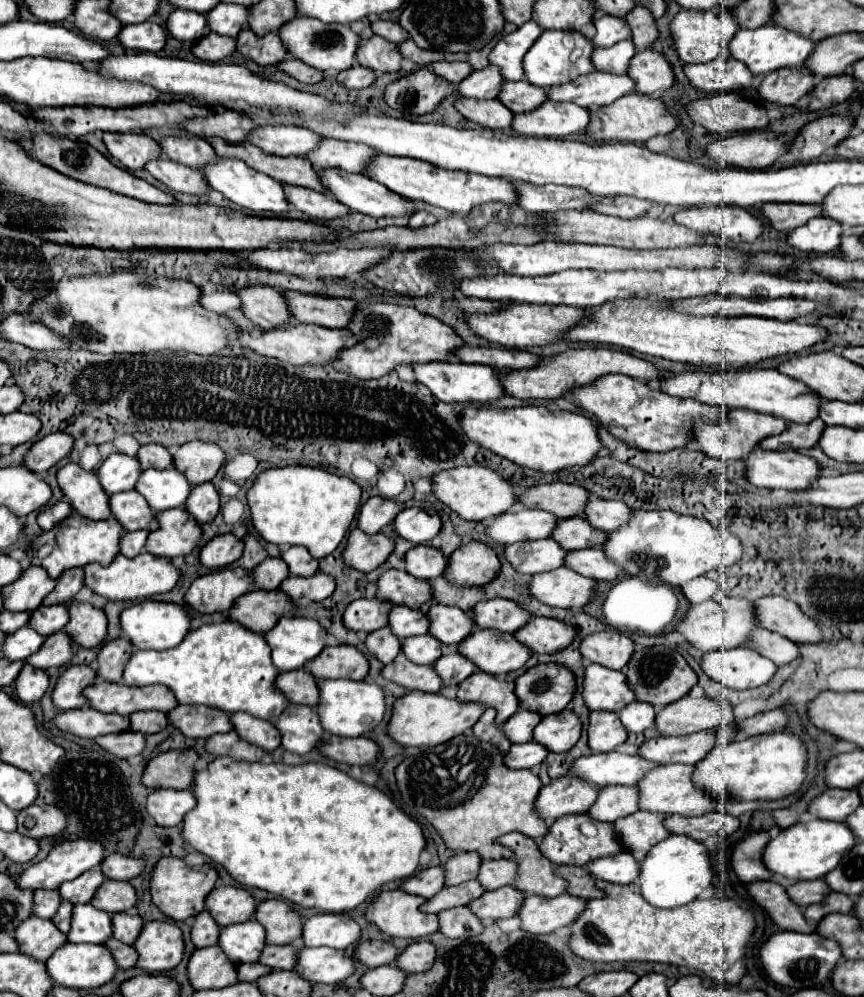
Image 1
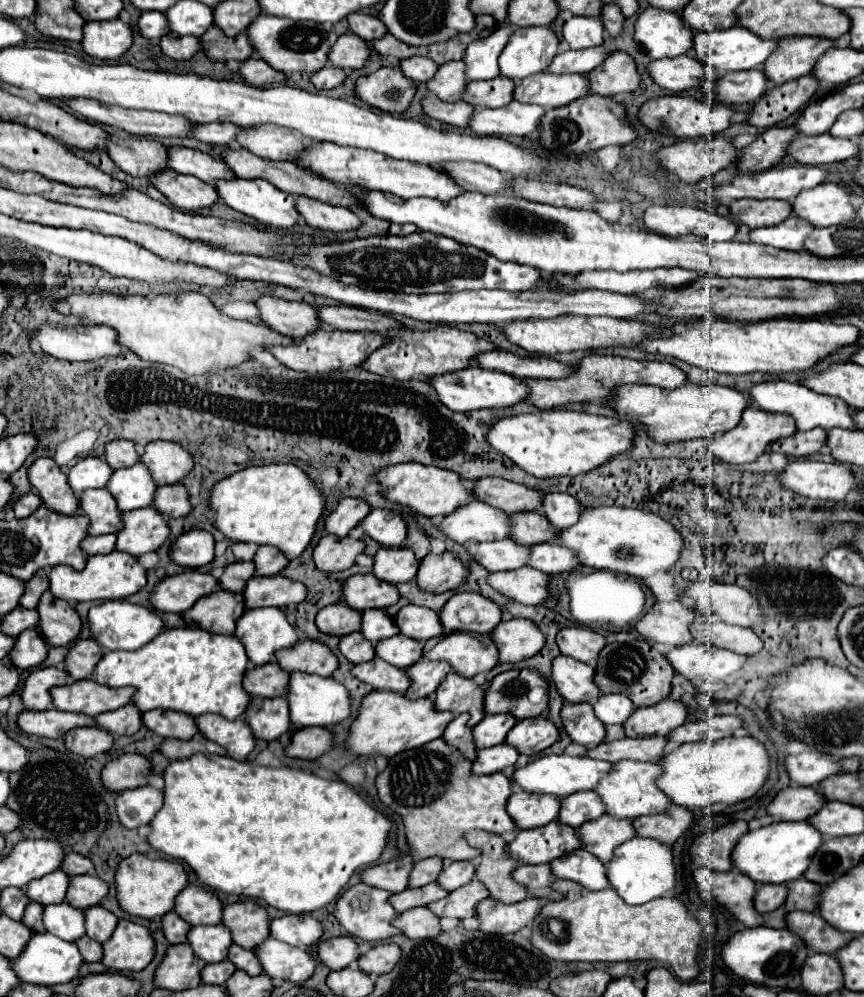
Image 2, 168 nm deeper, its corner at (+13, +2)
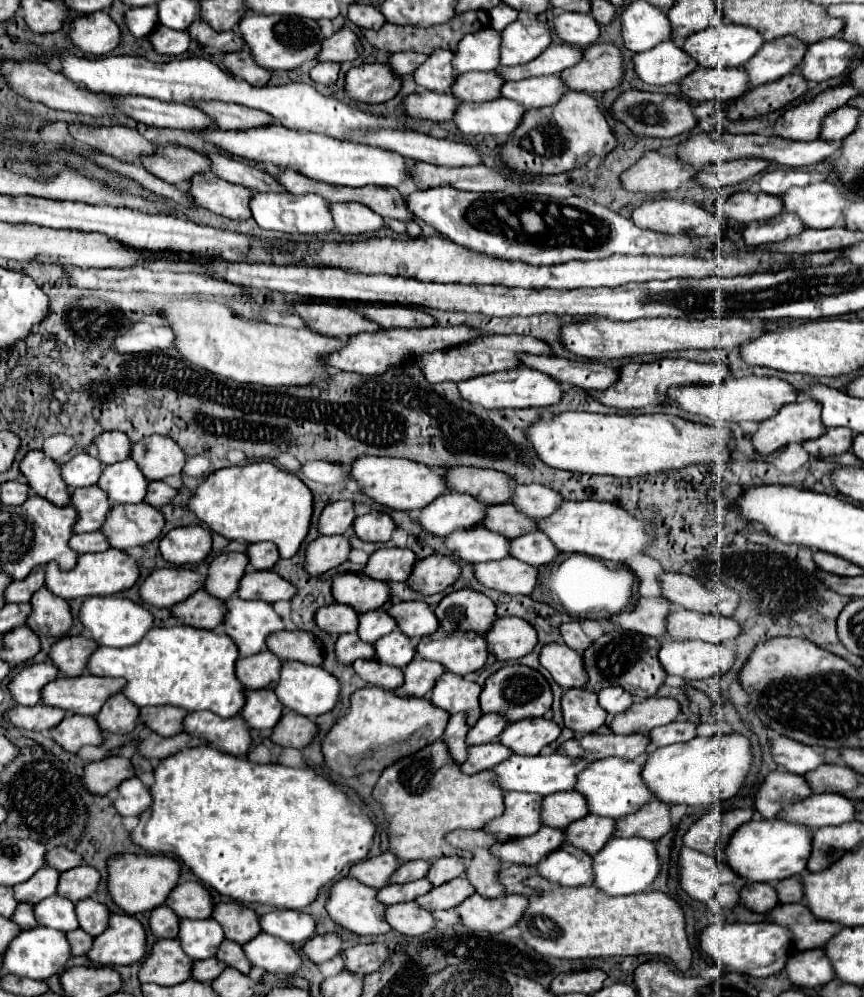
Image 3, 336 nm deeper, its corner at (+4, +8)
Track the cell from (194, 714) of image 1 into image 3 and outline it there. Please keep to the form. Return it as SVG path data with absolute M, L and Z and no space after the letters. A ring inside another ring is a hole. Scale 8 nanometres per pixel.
M141 707L141 721L155 733L163 737L171 737L181 733L181 721L185 719L185 711L179 707Z

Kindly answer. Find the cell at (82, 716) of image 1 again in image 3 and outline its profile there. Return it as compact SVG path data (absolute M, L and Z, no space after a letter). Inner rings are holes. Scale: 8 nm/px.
M37 703L33 707L15 705L15 707L7 709L3 713L3 717L11 725L27 729L27 731L47 731L47 729L55 727L57 723L61 723L61 719L65 717L65 711L55 709L55 707L47 707L43 703Z

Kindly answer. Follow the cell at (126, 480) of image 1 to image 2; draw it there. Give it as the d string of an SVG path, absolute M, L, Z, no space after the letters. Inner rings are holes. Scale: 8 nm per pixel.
M84 457L74 467L68 469L68 483L76 495L86 489L106 487L108 479L112 477L112 467L100 457Z

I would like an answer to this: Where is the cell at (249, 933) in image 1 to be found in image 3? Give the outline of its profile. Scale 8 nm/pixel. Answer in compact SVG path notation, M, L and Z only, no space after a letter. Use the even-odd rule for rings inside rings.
M181 919L179 921L179 935L177 941L181 943L181 949L191 959L209 959L215 957L219 943L225 939L221 925L215 923L215 919Z

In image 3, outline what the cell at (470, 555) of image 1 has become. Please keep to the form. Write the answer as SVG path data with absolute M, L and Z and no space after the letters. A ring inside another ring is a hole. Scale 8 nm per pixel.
M431 555L415 563L413 573L407 579L407 585L423 595L433 595L453 585L457 581L457 575L459 575L459 565L451 557Z

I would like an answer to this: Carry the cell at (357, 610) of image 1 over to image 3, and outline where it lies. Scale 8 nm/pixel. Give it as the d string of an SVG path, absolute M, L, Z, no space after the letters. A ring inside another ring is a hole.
M327 605L315 613L315 623L325 633L353 633L357 631L357 613L347 605Z

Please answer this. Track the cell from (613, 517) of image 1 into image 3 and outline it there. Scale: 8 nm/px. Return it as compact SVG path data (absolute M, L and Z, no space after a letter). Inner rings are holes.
M533 483L533 485L515 485L509 503L519 513L537 519L541 515L549 515L549 511L553 511L553 507L557 507L557 503L561 501L563 499L561 495L557 495L557 491Z

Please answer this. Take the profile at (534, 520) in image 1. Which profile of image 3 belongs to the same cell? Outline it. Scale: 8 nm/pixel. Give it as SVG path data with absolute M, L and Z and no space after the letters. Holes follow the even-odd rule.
M445 491L433 503L413 513L413 519L429 533L445 537L449 531L463 531L465 527L481 525L485 505L469 495L457 491Z

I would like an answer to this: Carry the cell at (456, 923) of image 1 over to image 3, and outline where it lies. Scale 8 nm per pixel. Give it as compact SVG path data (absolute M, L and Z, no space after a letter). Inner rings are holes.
M413 901L385 907L385 921L401 935L423 935L435 925L431 913L417 907Z

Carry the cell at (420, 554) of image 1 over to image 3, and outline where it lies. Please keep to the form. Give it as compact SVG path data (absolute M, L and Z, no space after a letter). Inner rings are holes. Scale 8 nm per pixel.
M383 547L383 549L377 549L363 573L371 579L377 579L377 581L407 581L407 577L411 575L413 571L413 565L415 565L415 553L411 549L399 549L399 547Z

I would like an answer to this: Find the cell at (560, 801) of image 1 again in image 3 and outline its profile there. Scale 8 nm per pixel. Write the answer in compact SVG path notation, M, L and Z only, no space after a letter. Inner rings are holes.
M505 793L503 803L505 811L501 817L491 819L485 825L485 831L495 835L497 841L527 837L539 831L541 819L541 795L521 795L521 793Z

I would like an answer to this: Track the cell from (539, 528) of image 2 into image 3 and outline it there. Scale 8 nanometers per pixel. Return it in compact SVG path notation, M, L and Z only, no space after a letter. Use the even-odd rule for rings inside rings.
M509 503L489 505L485 509L483 527L487 527L489 531L495 531L507 539L513 539L517 535L525 535L525 533L537 529L533 519L529 519L525 515L517 515L517 509L513 509L513 505L509 505Z

